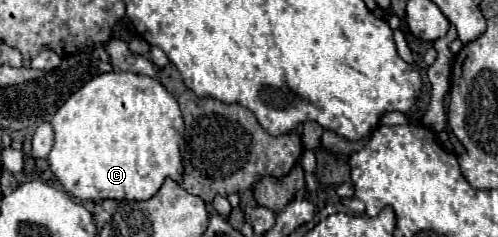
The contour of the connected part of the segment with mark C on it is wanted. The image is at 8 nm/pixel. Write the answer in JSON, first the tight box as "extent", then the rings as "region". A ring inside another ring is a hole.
{"extent":[48,71,184,201],"region":[[[130,71],[102,73],[70,95],[70,99],[52,117],[52,129],[54,145],[48,153],[48,165],[62,183],[64,191],[80,201],[144,201],[156,195],[166,177],[174,179],[176,183],[182,181],[184,165],[178,147],[182,135],[178,129],[184,129],[184,119],[178,101],[164,89],[158,79]]]}

